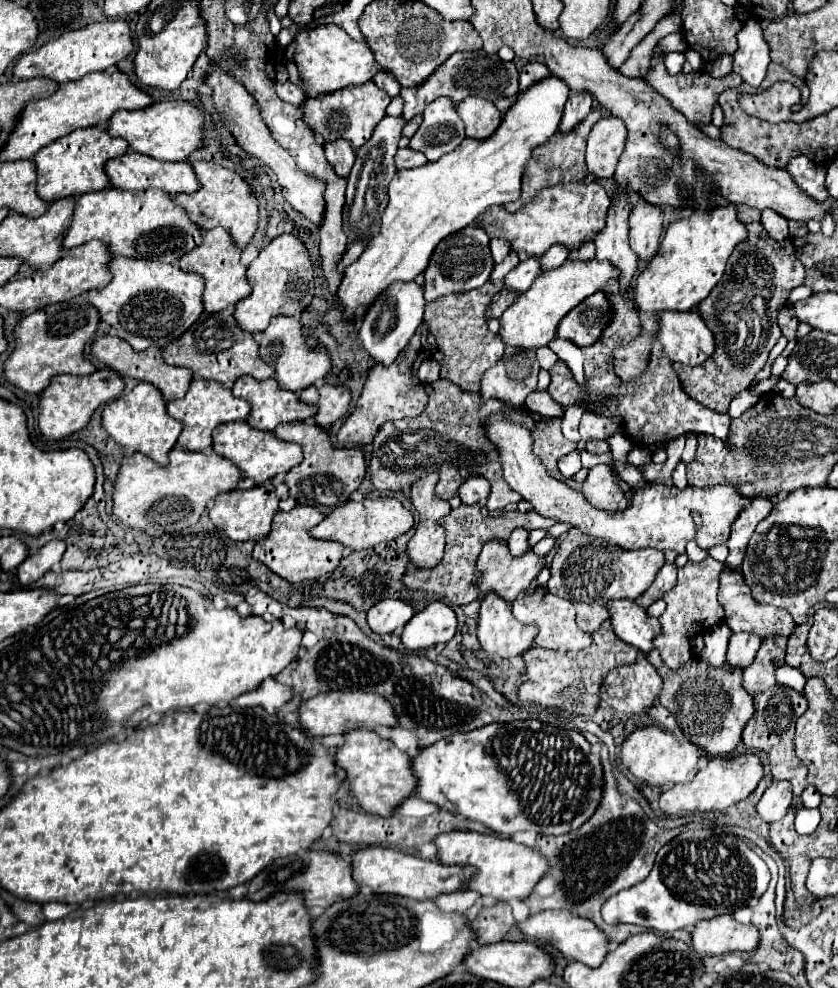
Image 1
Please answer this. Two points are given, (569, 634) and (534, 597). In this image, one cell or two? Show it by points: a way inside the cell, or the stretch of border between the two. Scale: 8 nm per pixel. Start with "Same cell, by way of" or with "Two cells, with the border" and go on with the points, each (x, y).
Same cell, by way of (548, 617)

